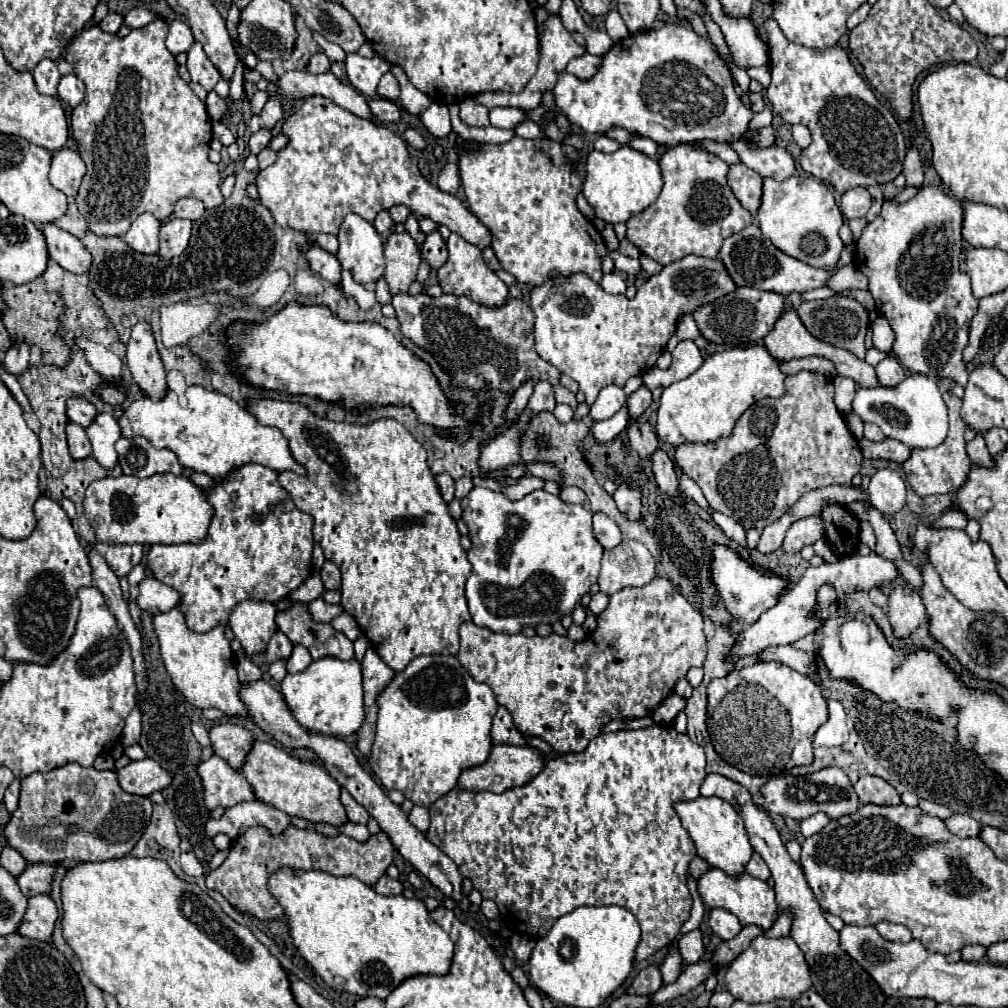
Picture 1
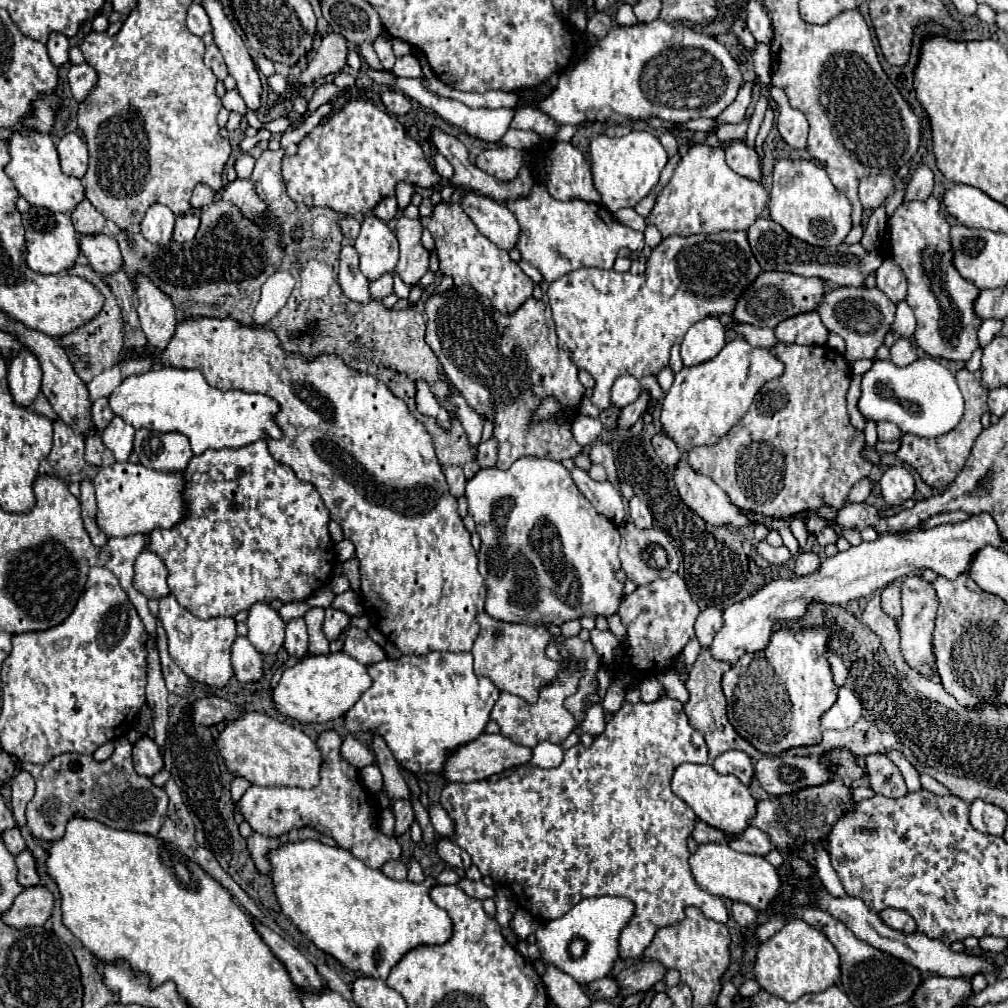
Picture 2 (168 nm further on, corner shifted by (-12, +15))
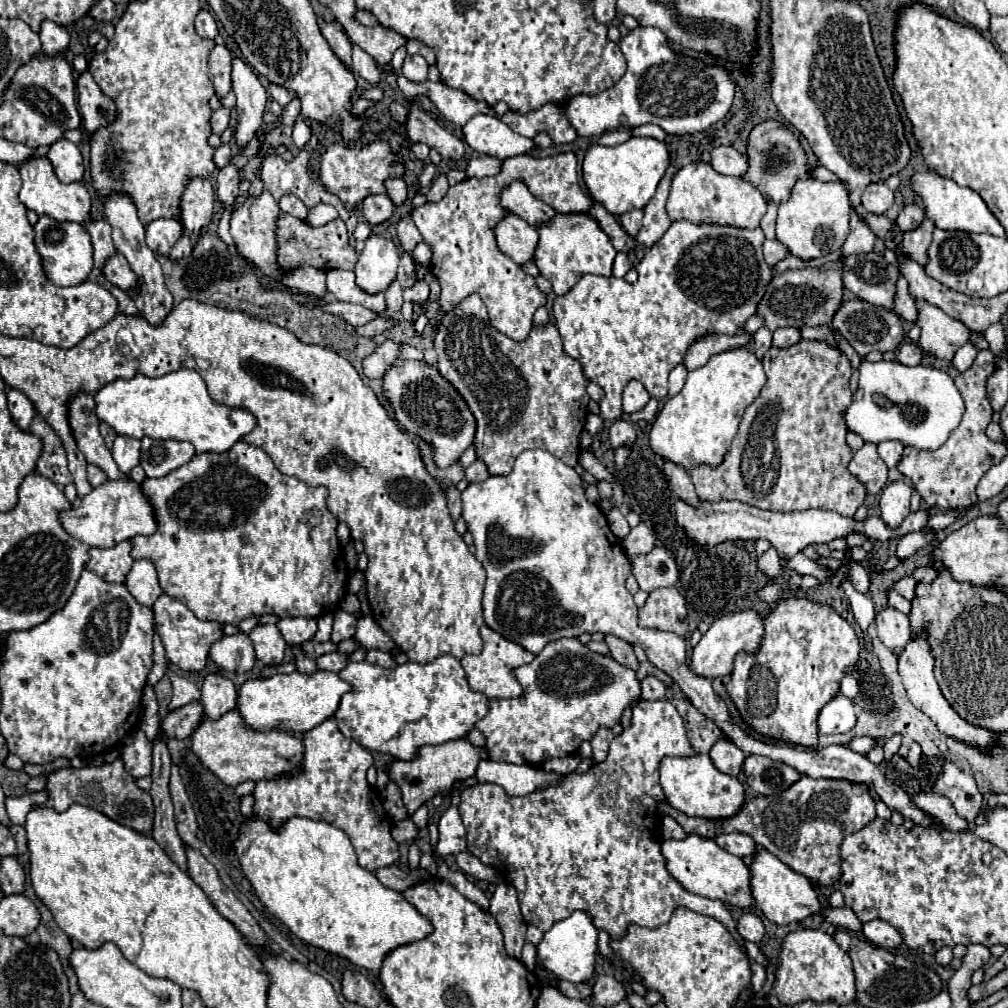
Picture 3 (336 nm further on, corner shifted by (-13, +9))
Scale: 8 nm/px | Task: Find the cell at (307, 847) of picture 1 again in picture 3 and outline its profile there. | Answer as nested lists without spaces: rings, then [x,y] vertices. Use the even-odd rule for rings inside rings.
[[[450,740],[438,746],[420,746],[418,754],[412,760],[394,760],[388,764],[388,776],[390,780],[400,788],[402,800],[410,814],[414,814],[428,798],[440,792],[448,792],[456,780],[472,778],[476,772],[476,762],[480,758],[488,758],[488,752],[484,748],[472,746],[468,740]]]

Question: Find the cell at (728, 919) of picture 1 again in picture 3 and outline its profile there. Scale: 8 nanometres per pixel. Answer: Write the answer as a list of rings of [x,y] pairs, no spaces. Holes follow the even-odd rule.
[[[744,912],[738,918],[736,924],[738,924],[738,932],[740,932],[740,936],[744,940],[750,940],[750,942],[756,942],[756,944],[762,940],[762,936],[764,936],[764,924],[762,924],[762,920],[756,914]]]

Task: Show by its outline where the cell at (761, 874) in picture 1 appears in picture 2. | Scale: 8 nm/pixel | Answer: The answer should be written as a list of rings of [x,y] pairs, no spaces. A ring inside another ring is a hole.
[[[749,826],[741,836],[729,840],[729,846],[737,852],[759,854],[759,856],[767,856],[771,850],[775,850],[769,836],[761,828],[755,828],[755,826]]]

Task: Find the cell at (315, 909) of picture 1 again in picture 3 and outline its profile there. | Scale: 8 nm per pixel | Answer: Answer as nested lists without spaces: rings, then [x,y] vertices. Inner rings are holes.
[[[252,814],[242,822],[238,838],[234,840],[234,850],[244,876],[272,916],[284,922],[300,940],[348,958],[352,964],[366,968],[374,976],[378,976],[382,960],[390,950],[426,938],[432,932],[432,924],[406,902],[400,892],[384,888],[372,872],[356,862],[356,852],[348,834],[324,820],[294,816],[278,828],[272,828],[266,820]]]

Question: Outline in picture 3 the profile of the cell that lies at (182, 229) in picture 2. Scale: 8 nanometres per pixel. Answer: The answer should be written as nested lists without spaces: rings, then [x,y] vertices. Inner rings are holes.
[[[182,236],[178,242],[176,242],[176,246],[172,248],[172,252],[168,254],[168,258],[170,260],[182,260],[186,254],[190,254],[192,252],[192,244],[190,244],[190,238],[188,236]]]

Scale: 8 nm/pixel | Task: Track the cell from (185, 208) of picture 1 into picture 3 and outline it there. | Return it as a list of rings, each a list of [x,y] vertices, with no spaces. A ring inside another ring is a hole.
[[[208,178],[188,180],[180,196],[180,222],[188,232],[202,230],[212,220],[212,208],[216,202],[214,188]]]

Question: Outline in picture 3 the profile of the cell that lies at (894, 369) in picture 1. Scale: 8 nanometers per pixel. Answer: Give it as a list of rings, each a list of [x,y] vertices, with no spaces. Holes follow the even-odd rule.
[[[906,342],[906,344],[902,344],[898,348],[896,360],[906,364],[906,366],[916,366],[922,360],[922,348],[918,344],[914,344],[914,342]]]

